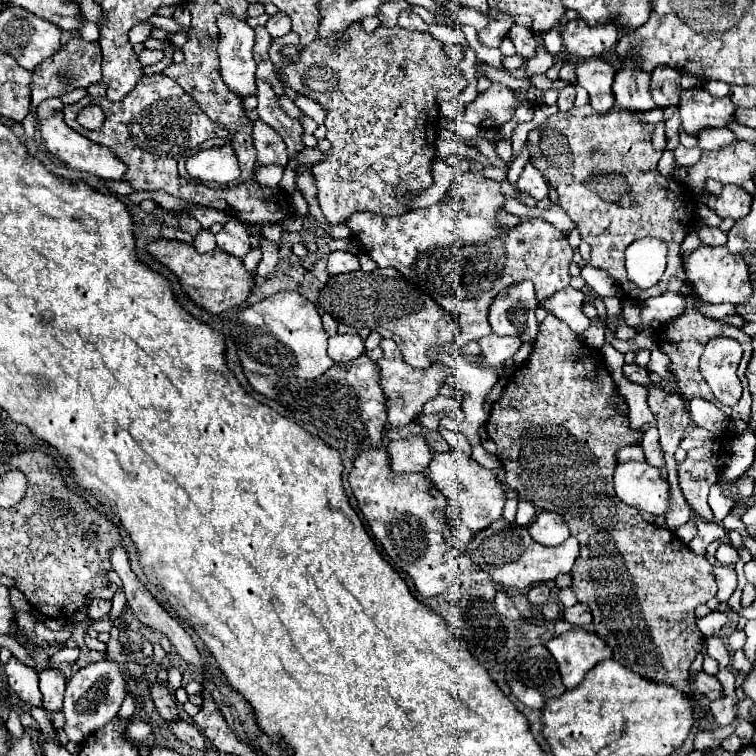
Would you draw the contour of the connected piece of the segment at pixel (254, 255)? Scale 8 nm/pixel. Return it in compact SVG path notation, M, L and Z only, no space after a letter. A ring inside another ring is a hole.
M250 250L250 252L242 258L244 268L246 268L246 272L248 272L250 276L256 276L256 270L258 270L260 260L262 260L262 252L260 252L260 250Z

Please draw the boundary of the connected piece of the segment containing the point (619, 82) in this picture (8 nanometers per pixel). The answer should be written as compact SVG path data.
M622 62L612 84L614 98L620 106L628 110L652 110L656 104L650 96L650 74L642 74L640 68L634 68L632 62Z

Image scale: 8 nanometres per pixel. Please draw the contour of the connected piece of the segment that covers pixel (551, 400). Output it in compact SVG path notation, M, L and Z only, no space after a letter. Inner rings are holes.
M548 314L540 326L530 358L508 380L500 400L494 402L486 432L498 446L496 456L502 460L506 472L504 484L514 490L520 500L562 514L570 534L580 542L580 556L570 572L570 588L578 602L590 608L596 634L612 648L612 658L646 680L674 686L694 698L690 664L704 642L696 626L694 610L716 596L716 578L712 564L704 556L694 554L674 532L646 522L638 510L616 498L612 486L616 452L622 446L636 444L636 440L642 438L642 430L630 430L628 418L616 414L610 406L610 396L614 394L616 385L606 362L594 354L568 324ZM570 352L576 352L578 358L568 360L566 354Z

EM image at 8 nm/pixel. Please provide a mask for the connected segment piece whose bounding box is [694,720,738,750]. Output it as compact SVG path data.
M738 720L730 722L728 726L722 726L718 730L712 730L712 732L698 732L694 736L694 750L704 750L704 748L718 748L722 744L724 738L728 738L730 734L734 734L738 726Z

